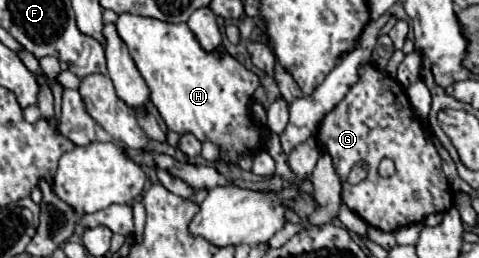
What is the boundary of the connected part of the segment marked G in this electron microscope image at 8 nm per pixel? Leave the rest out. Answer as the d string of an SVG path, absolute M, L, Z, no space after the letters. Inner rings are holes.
M374 64L360 68L360 80L324 118L318 128L318 138L322 148L332 154L342 178L348 178L358 162L366 162L368 176L356 186L344 184L342 192L344 204L366 224L394 232L400 226L422 222L432 212L452 208L452 188L440 168L438 150L432 140L428 140L420 118L414 114L406 90ZM382 158L394 160L396 176L380 178L378 164Z

